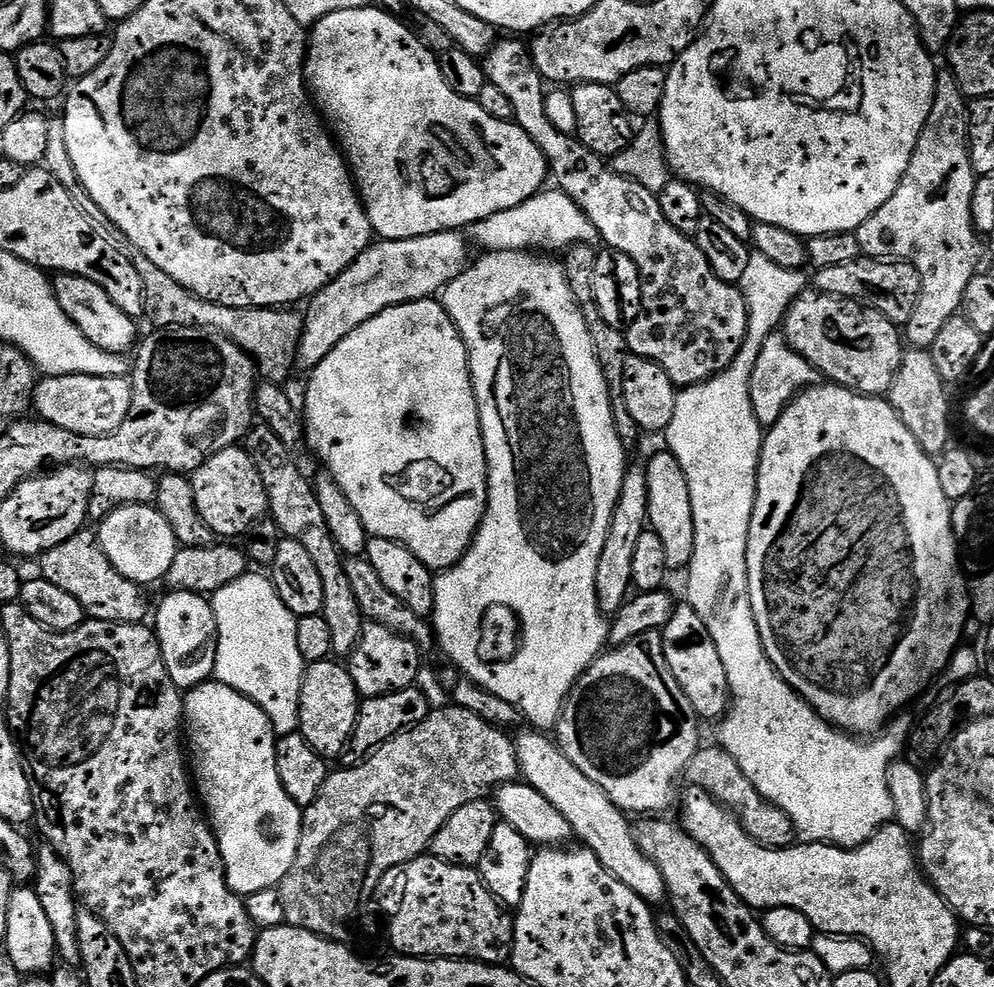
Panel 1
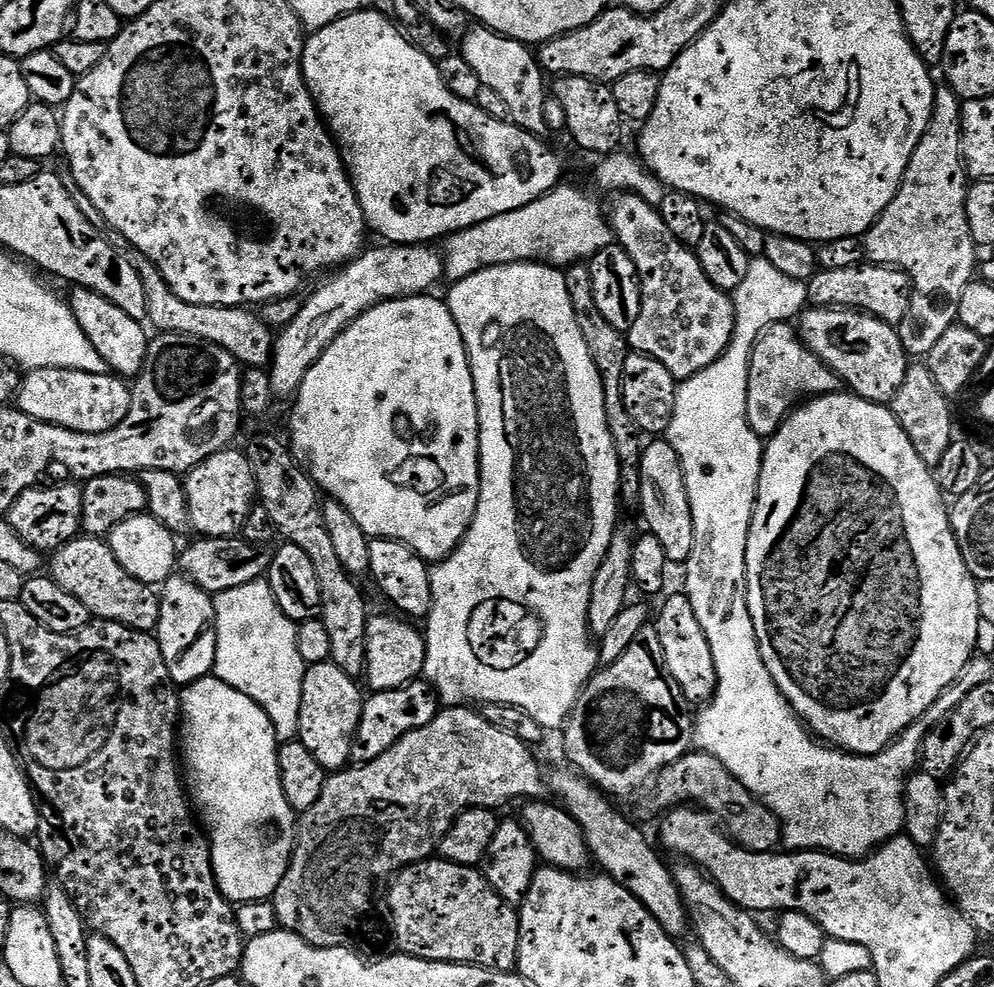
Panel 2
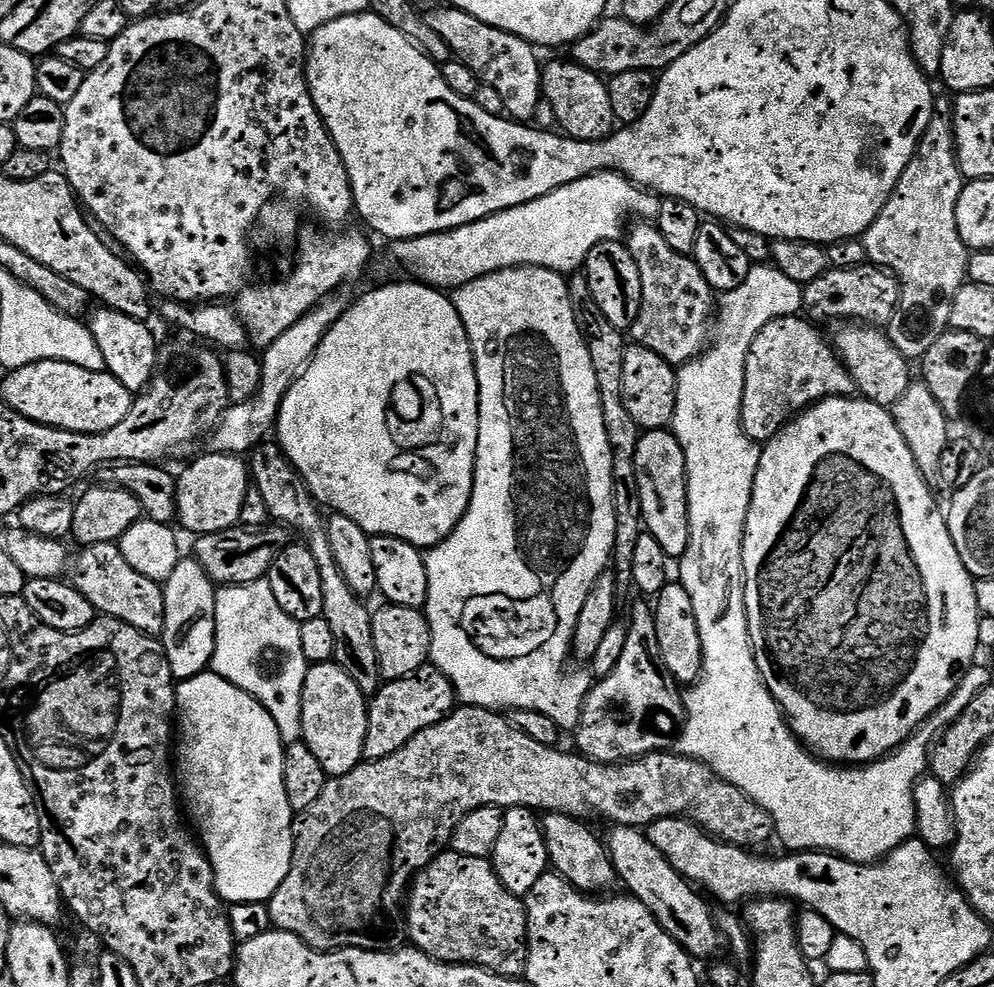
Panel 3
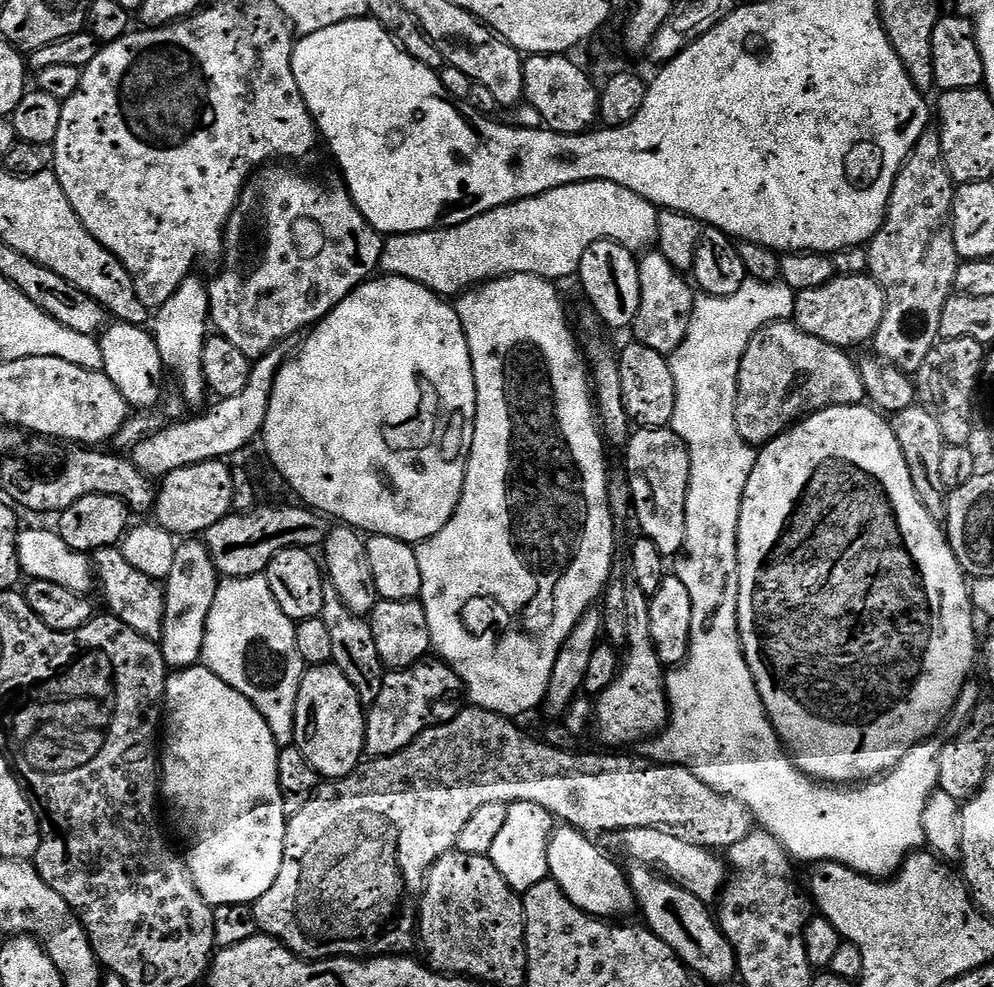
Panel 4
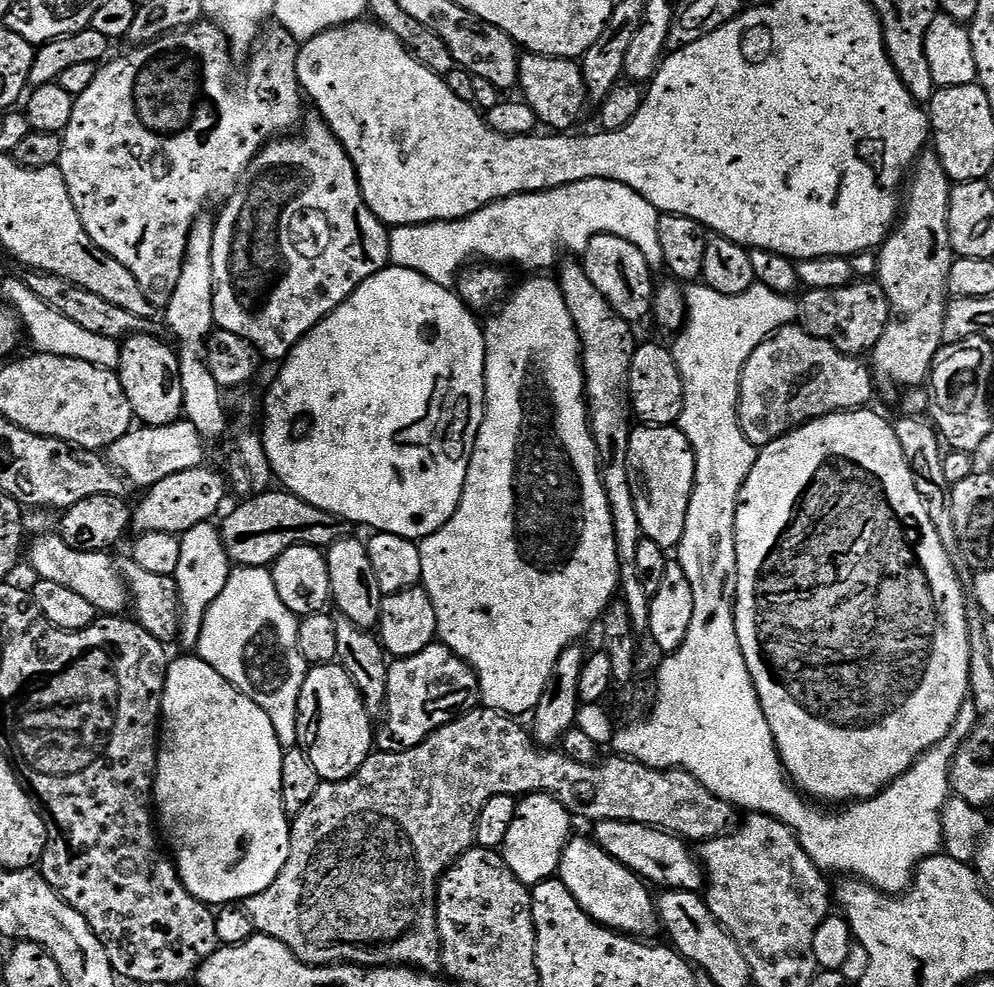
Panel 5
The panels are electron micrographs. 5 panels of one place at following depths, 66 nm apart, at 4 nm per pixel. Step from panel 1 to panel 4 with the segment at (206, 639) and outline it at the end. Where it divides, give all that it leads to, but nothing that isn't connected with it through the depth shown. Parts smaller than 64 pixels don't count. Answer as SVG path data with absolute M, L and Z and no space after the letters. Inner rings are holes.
M188 538L177 547L174 554L174 567L164 589L164 639L160 649L169 669L194 668L201 663L206 638L206 622L210 606L214 606L214 594L220 584L214 562L208 553L208 547L199 539Z

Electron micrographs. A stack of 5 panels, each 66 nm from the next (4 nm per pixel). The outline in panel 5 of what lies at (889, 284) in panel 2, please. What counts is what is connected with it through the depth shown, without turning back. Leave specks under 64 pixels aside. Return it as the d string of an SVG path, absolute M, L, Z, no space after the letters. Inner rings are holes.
M853 282L834 290L808 290L803 294L796 305L799 327L847 356L859 357L871 350L888 321L888 299L876 282Z

